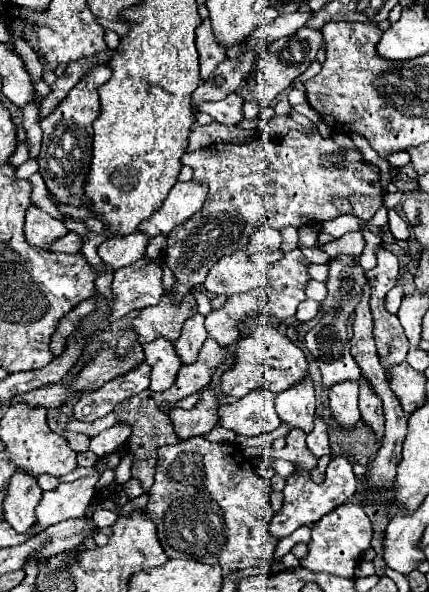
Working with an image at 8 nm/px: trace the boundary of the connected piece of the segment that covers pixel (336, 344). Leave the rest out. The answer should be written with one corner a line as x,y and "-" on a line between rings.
339,256
335,260
329,260
329,280
327,280
329,296
323,300
323,308
321,308
323,316
321,316
321,322
313,330
309,330
305,336
305,346
321,368
325,388
329,388
337,382
343,382
343,380
351,380
351,378
359,380
361,378
361,370
349,352
345,320
347,320
347,316
353,314
355,306
359,304
365,284
367,284
367,278
365,278
363,268
359,266
359,258

